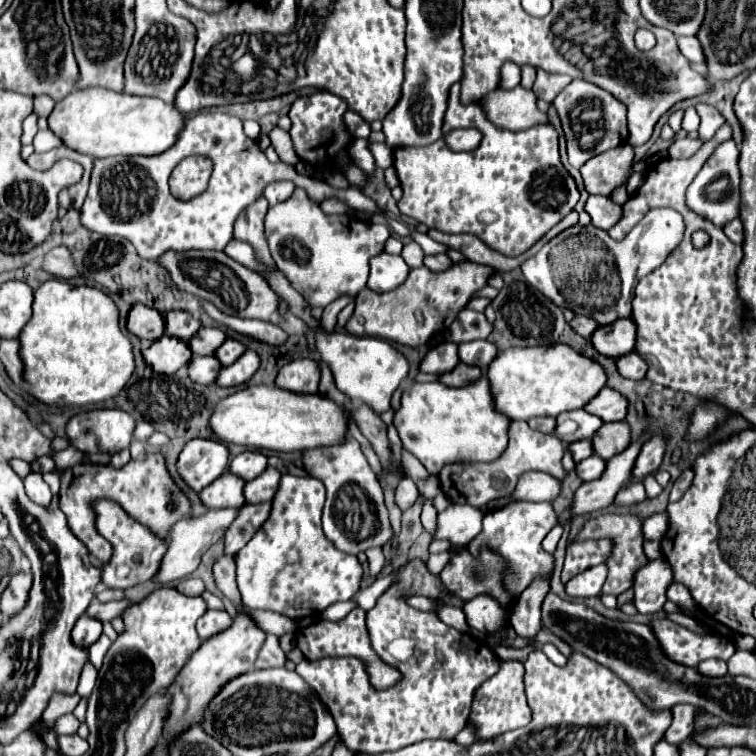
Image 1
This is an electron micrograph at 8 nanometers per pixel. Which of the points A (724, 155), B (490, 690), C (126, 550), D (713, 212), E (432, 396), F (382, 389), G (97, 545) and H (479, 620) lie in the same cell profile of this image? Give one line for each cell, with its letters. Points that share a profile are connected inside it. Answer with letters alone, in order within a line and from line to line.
A D
B
C
E
F
G
H

